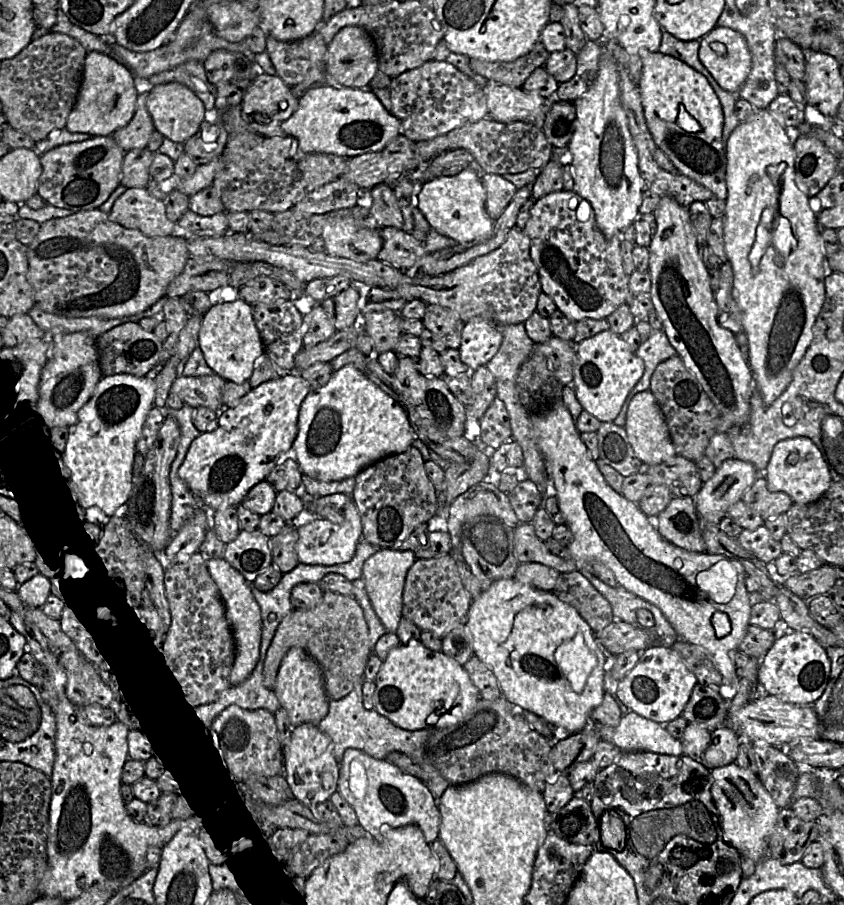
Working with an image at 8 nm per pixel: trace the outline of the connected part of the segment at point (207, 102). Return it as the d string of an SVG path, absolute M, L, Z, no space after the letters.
M191 60L170 70L155 74L147 80L135 78L138 94L149 92L158 84L177 82L185 85L203 102L207 112L215 109L217 88L212 84L205 73L203 62Z

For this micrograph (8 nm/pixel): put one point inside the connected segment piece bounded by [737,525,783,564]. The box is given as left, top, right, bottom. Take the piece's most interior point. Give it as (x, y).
(760, 542)

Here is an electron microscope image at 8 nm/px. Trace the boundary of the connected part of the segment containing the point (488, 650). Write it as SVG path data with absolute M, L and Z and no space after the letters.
M514 578L498 580L482 591L480 596L472 600L468 610L465 627L470 633L470 641L474 655L477 656L494 673L501 688L502 696L510 703L531 711L550 724L573 734L582 731L590 722L590 714L604 698L605 673L614 665L613 655L608 655L601 646L588 623L569 604L560 600L553 592L544 592L523 584Z

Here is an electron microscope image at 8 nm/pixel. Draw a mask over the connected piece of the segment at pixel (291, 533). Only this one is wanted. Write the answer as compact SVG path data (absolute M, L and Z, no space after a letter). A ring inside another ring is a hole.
M287 524L279 534L270 538L272 564L283 574L293 570L298 564L296 544L299 538L297 526Z

